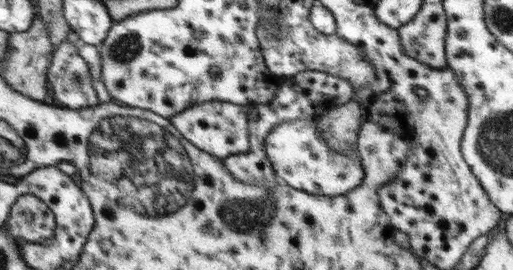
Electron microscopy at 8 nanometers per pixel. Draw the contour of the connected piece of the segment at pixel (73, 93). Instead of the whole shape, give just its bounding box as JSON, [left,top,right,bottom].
[47,39,100,110]

